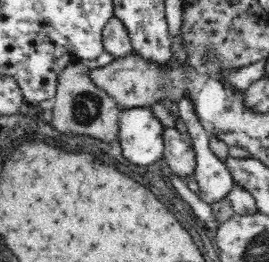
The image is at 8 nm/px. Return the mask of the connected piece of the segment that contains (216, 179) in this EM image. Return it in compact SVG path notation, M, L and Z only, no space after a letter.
M184 94L178 103L179 113L194 141L192 144L196 153L194 175L199 187L197 195L204 204L212 207L214 203L228 198L235 184L226 165L211 151L208 132L198 120L194 103L187 94Z

